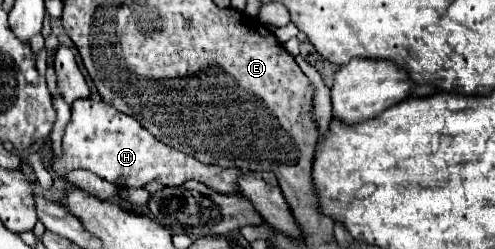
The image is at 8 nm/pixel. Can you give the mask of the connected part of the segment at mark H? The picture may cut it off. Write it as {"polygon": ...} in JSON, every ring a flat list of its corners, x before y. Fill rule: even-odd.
{"polygon":[[90,98,78,100,72,104,72,118,70,118,70,124,66,126,66,132,62,138,62,148,64,148,64,152,60,158,54,160,54,156,52,156,52,168,56,170,58,176,64,176,66,172,76,170,76,168,84,168,84,170,94,172,96,176,100,176,102,180,106,180,118,188,126,188,126,186,128,188,144,188,152,180,162,182,164,186,182,186,188,180,198,180,198,182,204,182,206,186,210,186,212,190,230,194,230,192,238,192,238,180,244,176,244,172,238,168,206,166,190,156,162,144,146,128,142,128,140,122,136,122,132,116,114,110,110,104,106,104,102,100,90,100]]}

